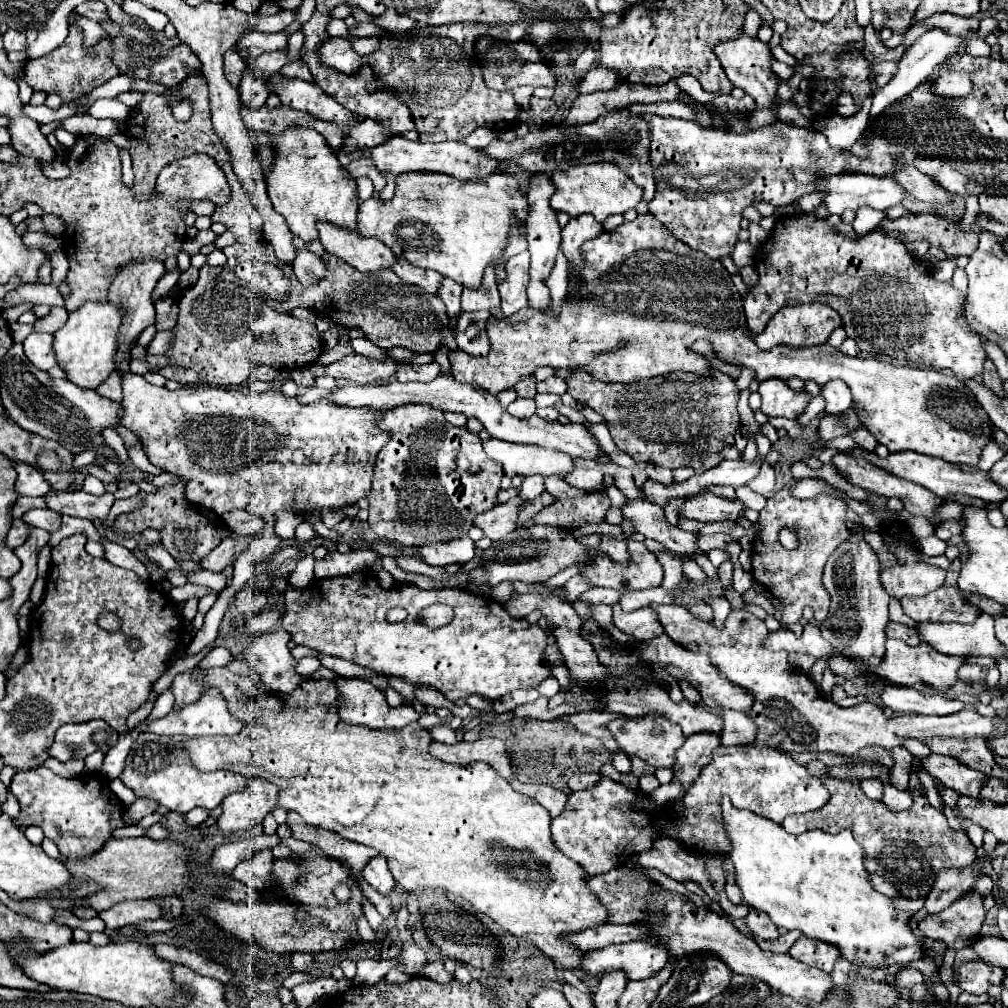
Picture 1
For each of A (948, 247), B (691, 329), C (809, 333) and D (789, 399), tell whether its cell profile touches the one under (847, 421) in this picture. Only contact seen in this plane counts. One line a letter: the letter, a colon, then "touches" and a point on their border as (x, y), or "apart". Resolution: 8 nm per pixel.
A: apart
B: touches (858, 416)
C: apart
D: apart

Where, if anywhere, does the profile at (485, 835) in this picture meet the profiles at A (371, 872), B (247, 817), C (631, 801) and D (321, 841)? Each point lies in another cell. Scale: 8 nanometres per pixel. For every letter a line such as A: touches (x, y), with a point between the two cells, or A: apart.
A: touches (388, 866)
B: touches (271, 782)
C: touches (563, 852)
D: touches (332, 830)

